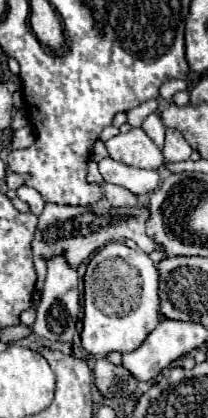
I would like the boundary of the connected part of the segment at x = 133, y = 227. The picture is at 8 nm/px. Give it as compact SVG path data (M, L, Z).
M45 205L43 213L39 215L39 225L33 239L33 261L37 269L37 283L35 289L41 289L47 273L47 259L55 253L63 253L69 261L69 265L79 267L81 261L85 261L91 253L95 253L99 247L113 243L113 241L125 241L133 239L137 247L145 253L151 253L157 249L157 245L145 235L145 219L147 219L147 207L129 207L129 209L113 209L109 205L87 205L87 207L61 207L61 205Z

